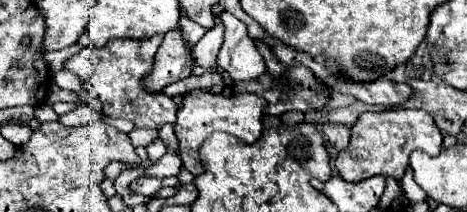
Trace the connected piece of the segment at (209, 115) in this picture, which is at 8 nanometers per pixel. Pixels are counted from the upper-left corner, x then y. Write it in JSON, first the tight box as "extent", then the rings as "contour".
{"extent":[175,89,265,175],"contour":[[[195,89],[183,97],[183,107],[177,111],[177,123],[175,123],[175,137],[179,141],[179,157],[183,161],[183,167],[189,169],[193,175],[203,173],[201,161],[199,161],[199,147],[205,141],[205,137],[217,129],[223,129],[229,135],[235,135],[237,139],[245,143],[255,143],[261,137],[261,117],[263,117],[265,99],[257,93],[241,93],[235,97],[223,97],[213,95],[209,91]]]}

